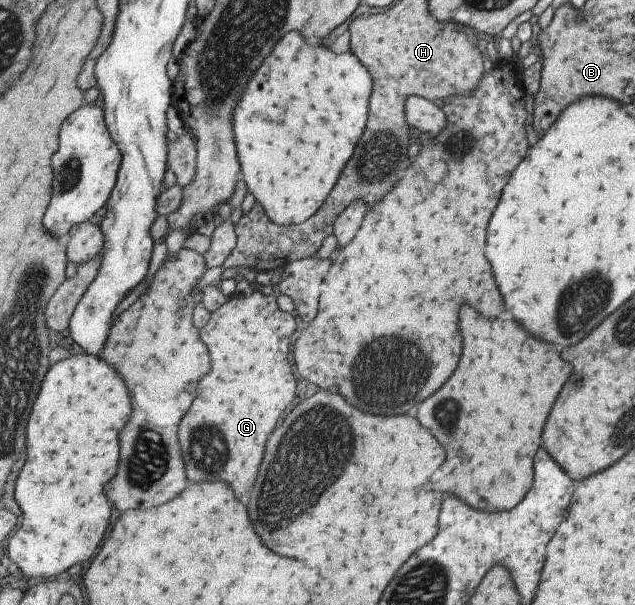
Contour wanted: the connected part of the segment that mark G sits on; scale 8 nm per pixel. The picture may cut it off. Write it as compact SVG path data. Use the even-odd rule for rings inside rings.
M258 291L250 296L237 294L224 306L212 309L201 336L213 352L213 372L201 380L201 392L197 392L193 408L181 422L181 452L185 452L185 464L189 464L189 482L229 482L247 504L249 492L257 482L267 440L275 432L291 398L297 394L297 378L289 360L289 348L299 325L298 319L293 312L283 312L275 296L265 296Z

